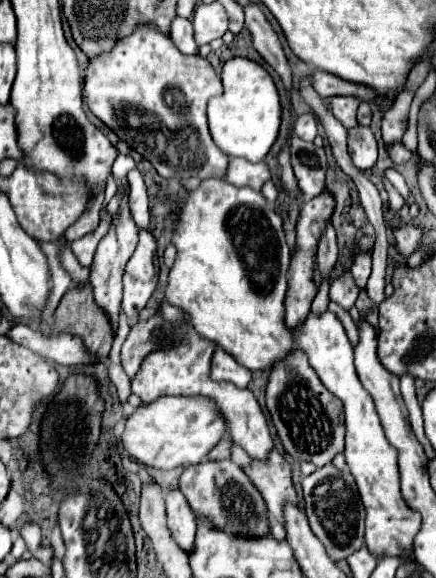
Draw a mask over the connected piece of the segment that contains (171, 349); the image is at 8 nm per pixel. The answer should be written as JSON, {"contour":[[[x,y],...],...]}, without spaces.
{"contour":[[[164,301],[160,303],[158,313],[170,323],[170,327],[174,327],[170,329],[168,339],[164,339],[164,343],[170,343],[170,345],[164,345],[156,349],[154,353],[146,355],[146,359],[142,361],[142,369],[134,375],[134,379],[130,379],[132,393],[138,395],[144,403],[150,403],[162,395],[206,397],[216,405],[234,443],[240,445],[250,457],[266,459],[266,453],[270,453],[274,443],[270,437],[266,417],[254,393],[250,389],[234,387],[232,383],[226,383],[226,381],[214,381],[210,377],[210,359],[212,359],[216,345],[212,341],[206,341],[204,337],[198,337],[198,333],[194,333],[194,327],[190,325],[190,319],[182,309],[176,309],[174,305]]]}

